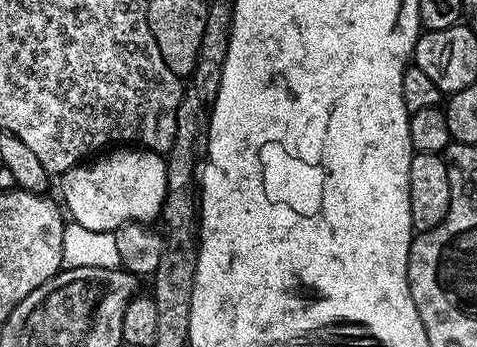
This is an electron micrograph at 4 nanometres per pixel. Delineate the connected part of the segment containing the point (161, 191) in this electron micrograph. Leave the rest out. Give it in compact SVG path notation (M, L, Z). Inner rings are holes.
M116 146L97 155L91 162L81 162L70 171L63 173L62 204L74 223L78 226L86 226L86 230L115 232L123 224L148 224L155 216L157 219L161 215L166 194L167 173L168 165L161 153L149 152L148 149L139 146Z

